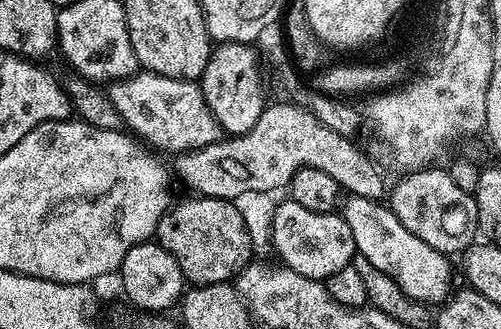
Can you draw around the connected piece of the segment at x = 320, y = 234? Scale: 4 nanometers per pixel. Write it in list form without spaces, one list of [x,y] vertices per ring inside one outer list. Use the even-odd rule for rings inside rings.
[[[284,198],[272,212],[272,244],[276,247],[279,263],[311,280],[331,281],[338,270],[349,267],[358,253],[354,234],[346,226],[343,216],[335,211],[315,212],[298,206],[298,202]]]

